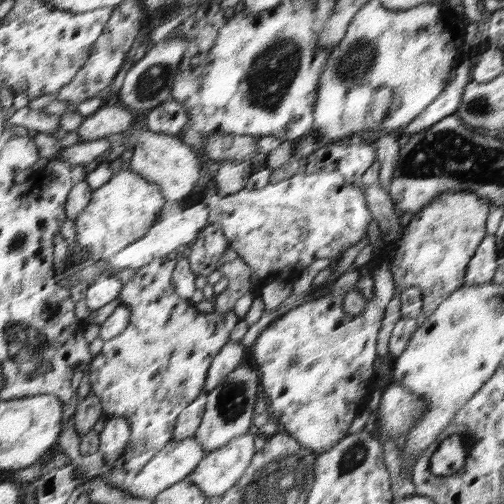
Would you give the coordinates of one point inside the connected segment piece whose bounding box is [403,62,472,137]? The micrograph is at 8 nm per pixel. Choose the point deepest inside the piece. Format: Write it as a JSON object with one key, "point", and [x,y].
{"point":[447,102]}

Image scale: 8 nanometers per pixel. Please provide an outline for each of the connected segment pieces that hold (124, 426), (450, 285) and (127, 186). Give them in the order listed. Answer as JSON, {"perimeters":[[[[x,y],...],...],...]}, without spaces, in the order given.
{"perimeters":[[[[110,417],[100,433],[100,451],[106,464],[113,464],[127,454],[133,433],[132,423],[126,417]]],[[[472,192],[443,194],[435,199],[426,209],[414,214],[411,222],[404,227],[402,240],[392,246],[385,246],[377,257],[370,260],[371,267],[387,262],[392,266],[396,290],[402,292],[412,286],[422,289],[422,311],[430,317],[439,306],[451,297],[464,284],[464,274],[470,258],[474,256],[478,244],[486,236],[486,218],[490,204],[486,198]]],[[[132,168],[118,171],[117,176],[106,186],[94,191],[94,200],[78,218],[77,241],[80,246],[86,247],[93,257],[111,260],[128,246],[142,240],[154,228],[167,201],[160,184],[152,183],[152,180],[132,171]]]]}

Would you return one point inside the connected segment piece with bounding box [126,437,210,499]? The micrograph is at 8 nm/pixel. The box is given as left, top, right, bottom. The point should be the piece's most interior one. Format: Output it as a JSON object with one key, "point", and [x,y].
{"point":[174,464]}

